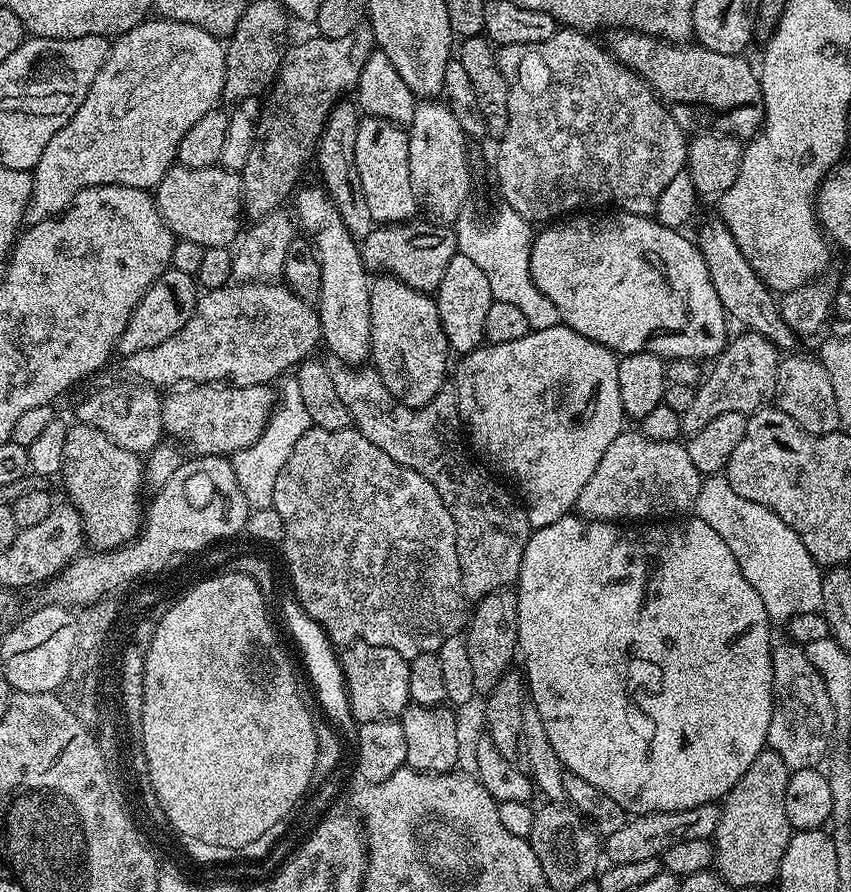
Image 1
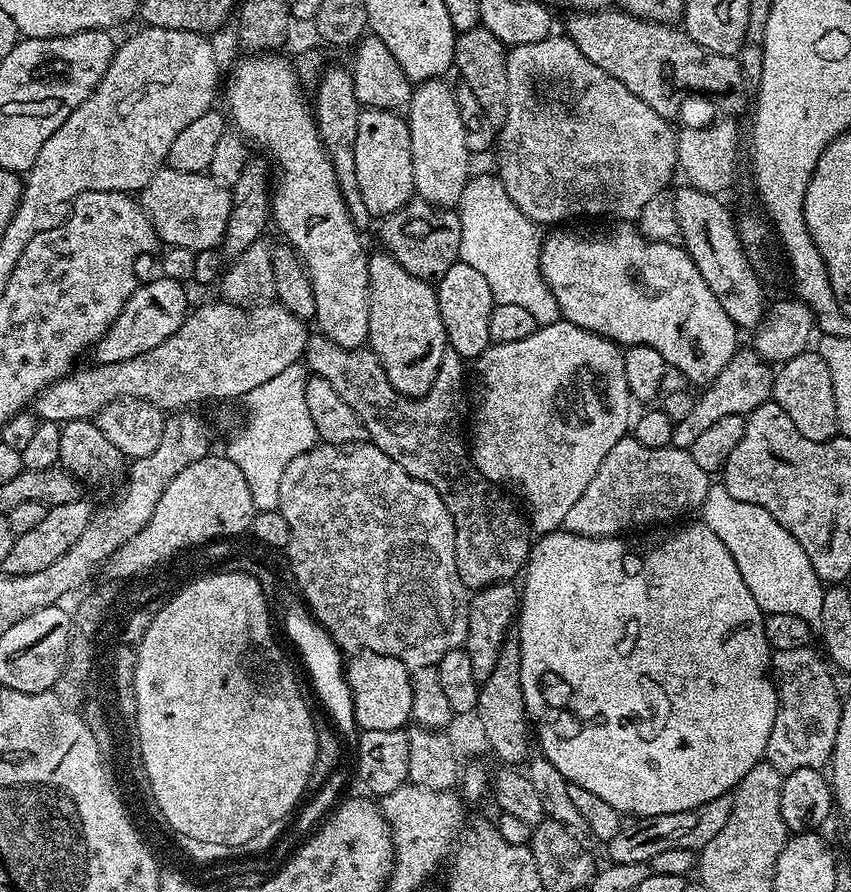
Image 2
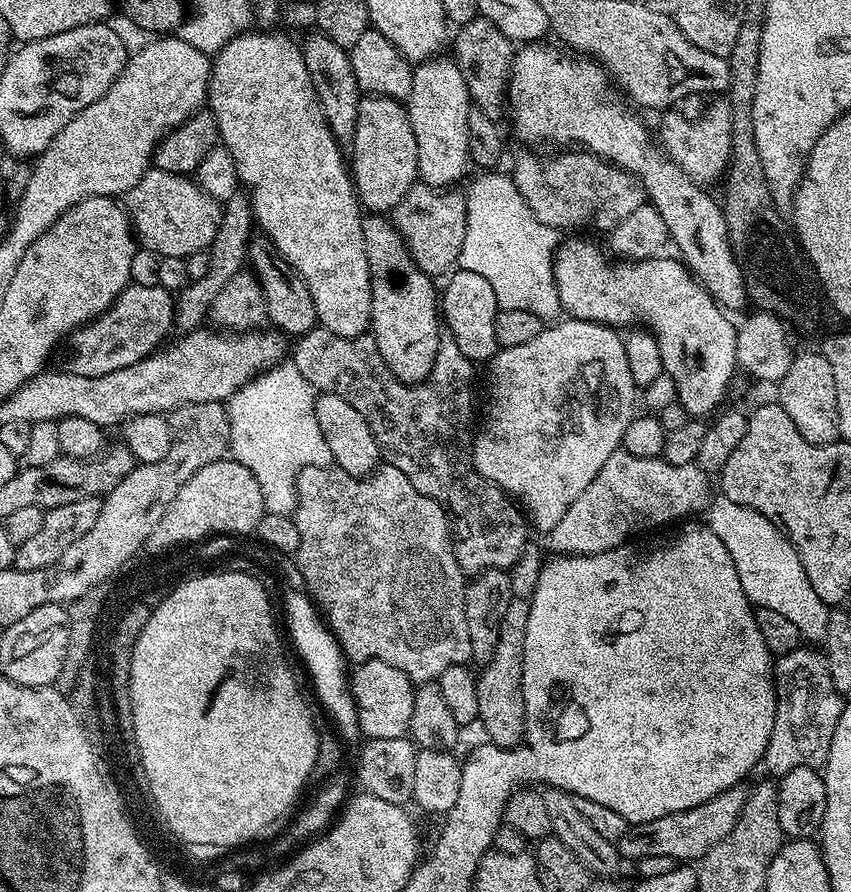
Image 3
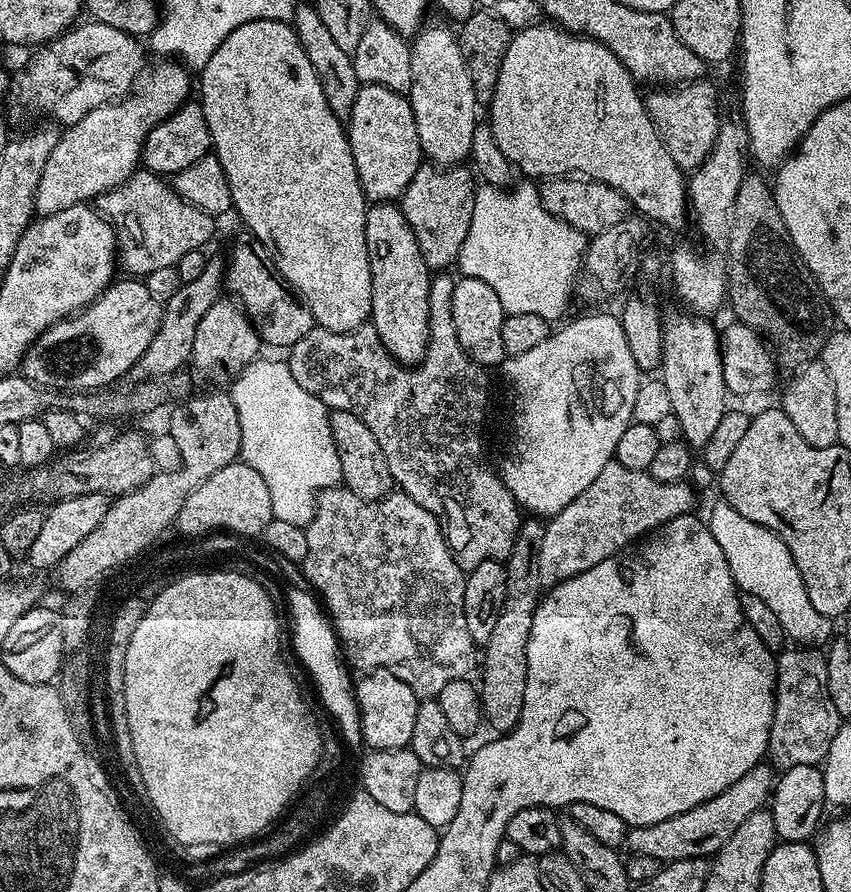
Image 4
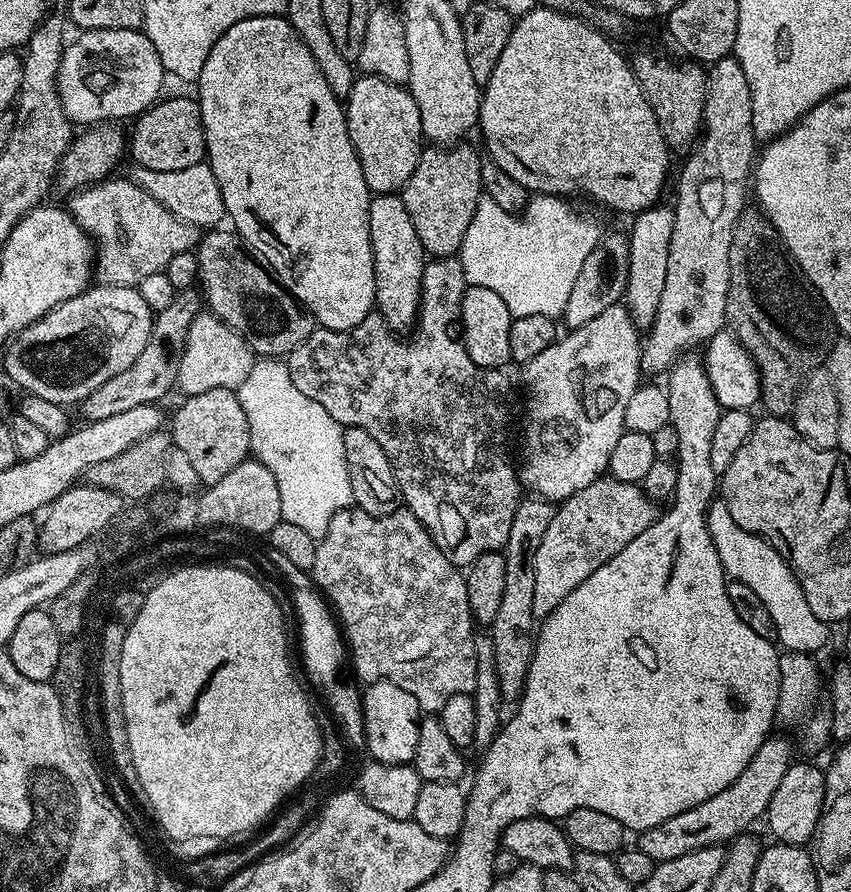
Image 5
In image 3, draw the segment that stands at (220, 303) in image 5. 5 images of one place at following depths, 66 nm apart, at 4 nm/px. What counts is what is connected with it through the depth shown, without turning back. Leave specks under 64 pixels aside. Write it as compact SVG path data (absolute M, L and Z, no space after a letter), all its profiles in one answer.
M263 234L253 235L248 246L247 263L260 283L267 319L269 321L272 319L277 324L273 325L285 337L299 338L305 336L310 329L317 327L316 307L310 290L305 286L303 280L288 267L288 263L281 258L274 242L270 242Z

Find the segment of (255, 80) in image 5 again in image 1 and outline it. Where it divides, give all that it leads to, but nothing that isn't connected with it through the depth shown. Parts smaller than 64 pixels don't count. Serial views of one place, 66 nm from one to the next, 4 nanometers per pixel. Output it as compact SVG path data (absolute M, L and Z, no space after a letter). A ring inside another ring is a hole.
M301 187L295 193L295 219L299 227L309 232L311 243L320 262L320 299L318 315L323 347L332 351L331 355L343 364L360 366L371 357L370 342L370 273L360 257L357 237L348 233L341 222L332 199L323 187ZM301 191L301 192L300 192ZM300 192L300 193L299 193ZM312 235L312 236L311 236Z

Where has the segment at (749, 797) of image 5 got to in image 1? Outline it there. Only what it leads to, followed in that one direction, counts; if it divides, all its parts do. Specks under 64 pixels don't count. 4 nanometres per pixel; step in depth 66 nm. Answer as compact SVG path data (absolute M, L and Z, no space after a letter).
M703 804L690 810L670 810L669 812L642 812L625 819L622 830L614 830L602 844L602 852L609 856L612 864L622 862L643 862L646 858L660 858L670 846L678 842L712 840L720 821L720 804Z

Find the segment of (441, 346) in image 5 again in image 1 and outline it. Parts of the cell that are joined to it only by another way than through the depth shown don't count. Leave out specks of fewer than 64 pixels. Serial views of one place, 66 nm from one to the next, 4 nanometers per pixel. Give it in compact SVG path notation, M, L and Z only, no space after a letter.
M335 358L329 359L327 365L334 390L342 398L342 406L346 406L348 419L356 431L374 442L378 450L390 454L394 462L422 474L438 490L438 498L442 498L446 510L450 510L456 527L458 566L465 597L475 602L486 594L511 589L519 581L522 554L526 554L530 535L528 514L521 501L470 455L461 432L455 391L442 390L426 406L410 410L386 390L375 368L343 364Z

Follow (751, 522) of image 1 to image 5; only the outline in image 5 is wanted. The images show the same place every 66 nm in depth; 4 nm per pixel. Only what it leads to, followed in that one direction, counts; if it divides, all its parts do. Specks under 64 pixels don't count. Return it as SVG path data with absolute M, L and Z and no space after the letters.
M716 498L706 508L710 538L714 542L714 550L718 550L718 558L724 567L724 575L728 580L737 580L750 586L758 598L762 598L766 610L770 610L770 618L774 618L776 640L781 649L789 652L816 654L828 640L829 625L822 623L814 610L806 603L806 594L792 573L792 567L784 559L784 555L768 540L755 536L750 530L742 530L734 518L730 518L730 510L726 510L724 501Z

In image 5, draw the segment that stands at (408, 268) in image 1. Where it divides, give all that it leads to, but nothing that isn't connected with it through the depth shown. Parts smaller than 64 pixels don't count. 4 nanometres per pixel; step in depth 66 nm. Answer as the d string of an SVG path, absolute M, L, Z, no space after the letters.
M460 142L455 146L428 146L421 151L418 166L414 166L414 174L410 174L410 178L404 183L402 195L406 214L410 214L410 222L414 222L414 230L418 230L418 238L429 257L455 257L459 253L466 230L474 218L474 210L482 199L481 161L481 154L476 153L468 142Z

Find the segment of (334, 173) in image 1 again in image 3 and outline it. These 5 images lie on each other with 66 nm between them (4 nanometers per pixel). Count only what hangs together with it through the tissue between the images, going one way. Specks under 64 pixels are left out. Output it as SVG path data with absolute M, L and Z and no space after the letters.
M312 30L312 33L302 40L302 51L310 82L316 91L316 100L320 103L329 130L335 134L337 140L351 141L352 135L356 133L362 93L356 85L354 66L350 66L349 49L338 46L338 42L334 42L334 38L330 38L325 32Z

